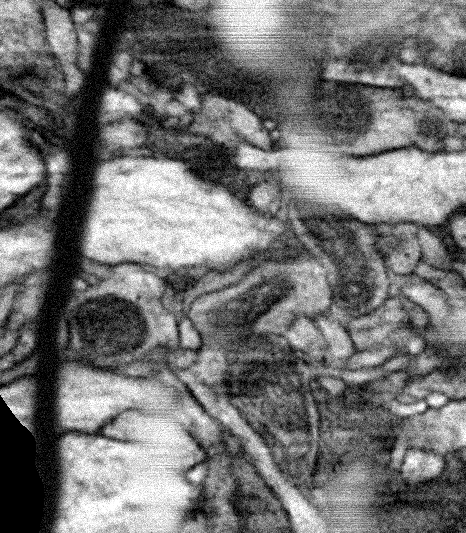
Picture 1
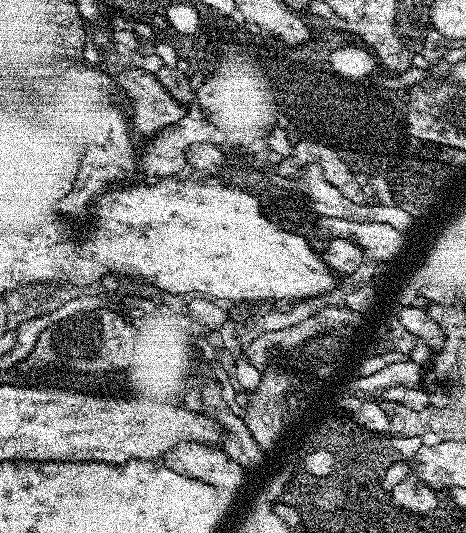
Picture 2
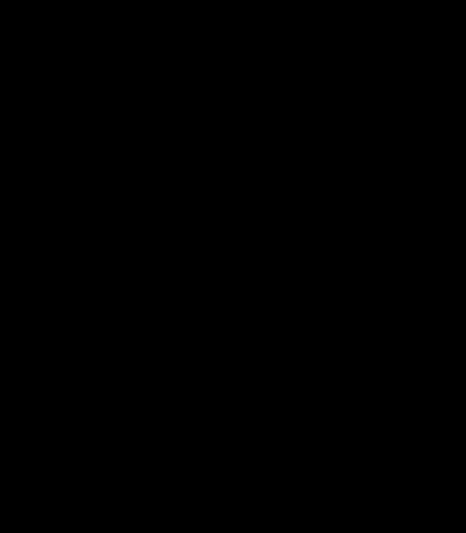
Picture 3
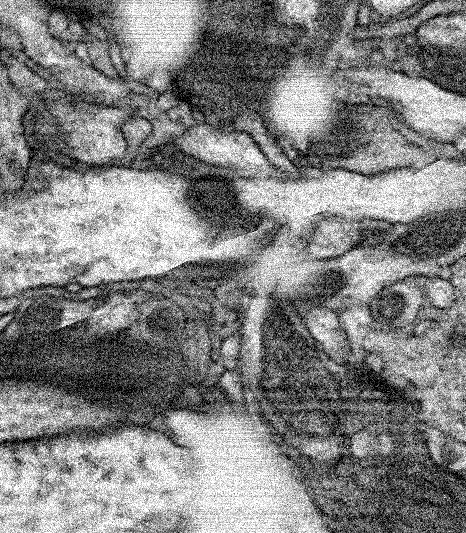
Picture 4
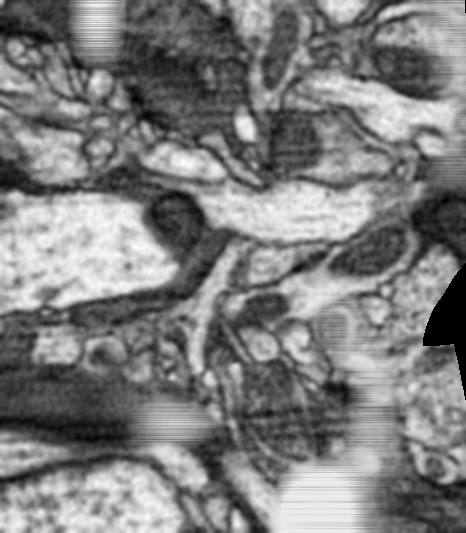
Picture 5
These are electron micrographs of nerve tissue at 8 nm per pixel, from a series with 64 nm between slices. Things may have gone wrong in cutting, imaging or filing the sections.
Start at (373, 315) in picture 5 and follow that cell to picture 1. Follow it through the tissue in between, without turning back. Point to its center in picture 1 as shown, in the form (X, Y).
(434, 301)

